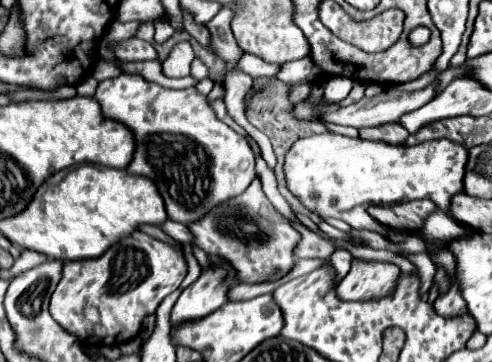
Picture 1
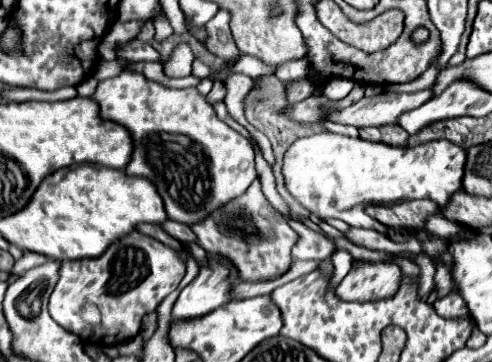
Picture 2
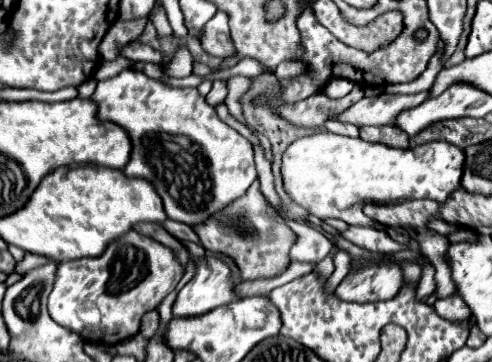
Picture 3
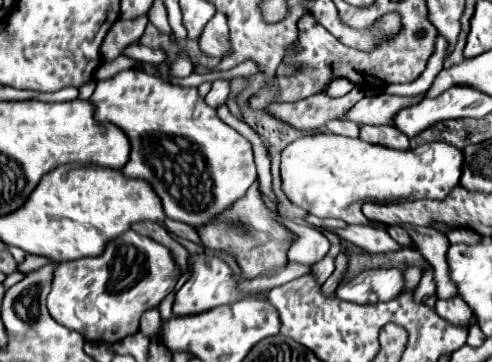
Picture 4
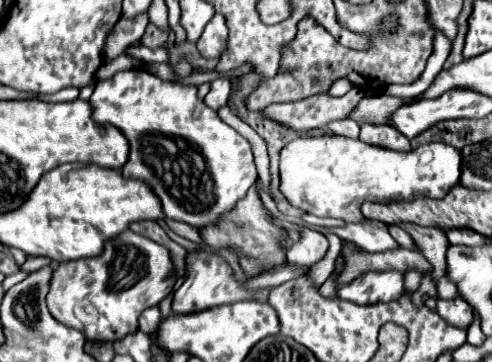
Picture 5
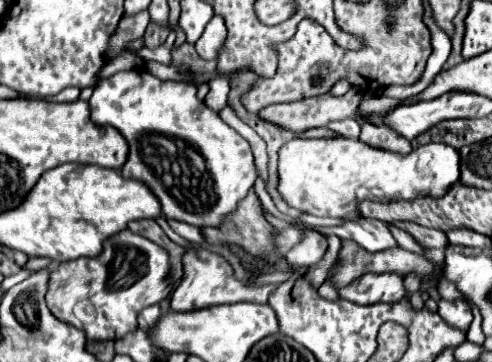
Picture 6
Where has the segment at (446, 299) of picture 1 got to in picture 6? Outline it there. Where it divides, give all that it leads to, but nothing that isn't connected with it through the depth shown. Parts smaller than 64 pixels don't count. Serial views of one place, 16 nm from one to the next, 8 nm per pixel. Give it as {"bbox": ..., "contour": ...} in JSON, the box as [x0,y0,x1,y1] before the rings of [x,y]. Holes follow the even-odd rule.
{"bbox":[438,300,472,332],"contour":[[[440,300],[438,302],[438,314],[442,316],[442,320],[448,320],[448,324],[452,324],[454,328],[464,328],[464,332],[472,324],[472,312],[464,302]]]}

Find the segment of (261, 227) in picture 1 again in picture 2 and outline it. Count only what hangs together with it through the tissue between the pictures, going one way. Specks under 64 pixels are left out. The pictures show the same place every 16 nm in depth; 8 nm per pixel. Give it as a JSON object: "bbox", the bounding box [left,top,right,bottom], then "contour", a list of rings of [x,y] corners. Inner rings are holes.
{"bbox":[192,180,298,282],"contour":[[[254,180],[240,198],[232,200],[228,206],[208,216],[204,222],[194,224],[192,230],[198,236],[198,244],[206,252],[230,258],[240,270],[240,278],[250,282],[262,278],[276,278],[286,272],[292,264],[290,250],[298,240],[298,234],[286,224],[286,218],[276,212],[266,200],[258,180]]]}

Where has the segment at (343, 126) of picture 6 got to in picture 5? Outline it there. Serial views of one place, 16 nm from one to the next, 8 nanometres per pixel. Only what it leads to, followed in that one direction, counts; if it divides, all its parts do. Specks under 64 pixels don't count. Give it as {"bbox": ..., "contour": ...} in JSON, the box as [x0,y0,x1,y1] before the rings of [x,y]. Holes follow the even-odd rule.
{"bbox":[326,120,360,138],"contour":[[[336,120],[336,122],[328,122],[326,128],[332,130],[334,134],[350,136],[350,138],[358,138],[358,132],[360,132],[360,126],[358,126],[354,120]]]}

